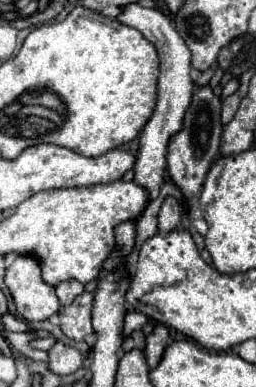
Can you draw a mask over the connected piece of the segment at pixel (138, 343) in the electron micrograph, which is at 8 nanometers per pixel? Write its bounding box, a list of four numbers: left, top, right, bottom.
[123,331,145,351]

